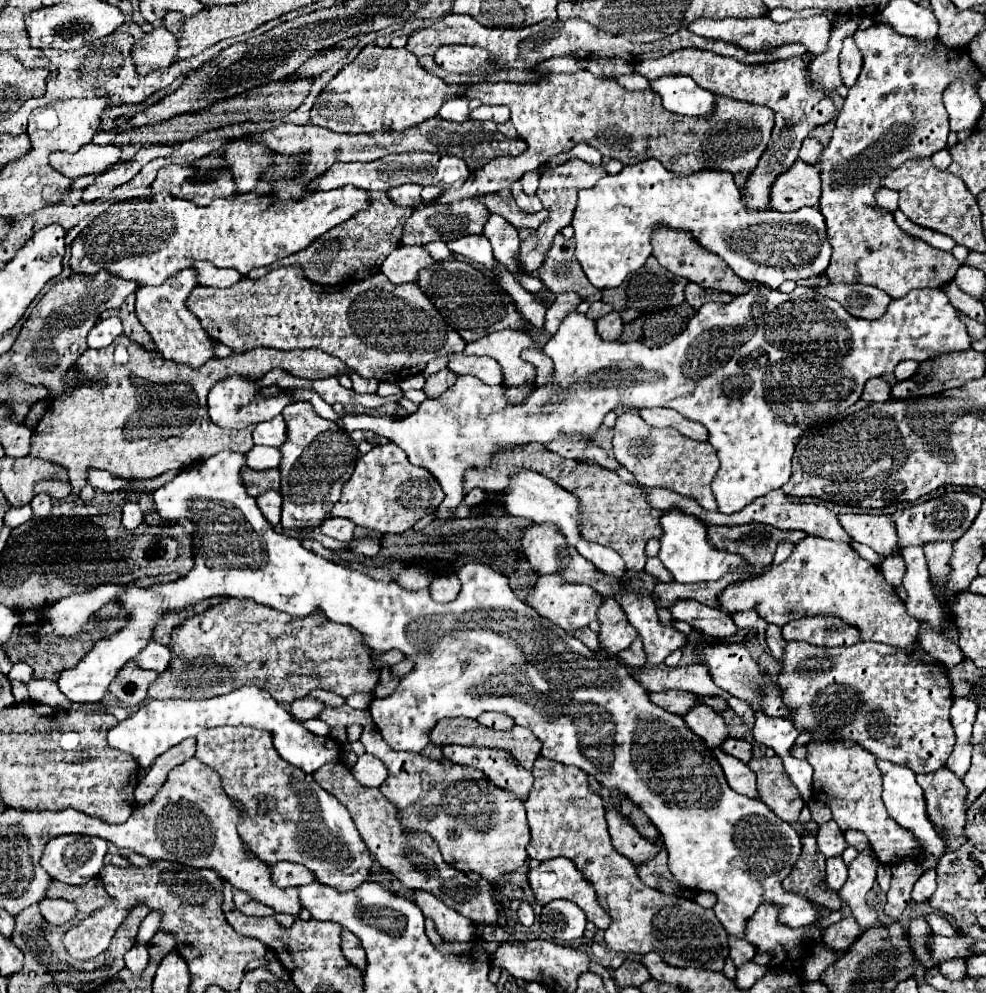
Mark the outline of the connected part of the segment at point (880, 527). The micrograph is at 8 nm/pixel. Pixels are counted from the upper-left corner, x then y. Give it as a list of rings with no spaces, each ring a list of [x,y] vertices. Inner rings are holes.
[[[859,513],[859,515],[839,515],[841,525],[857,543],[869,545],[873,551],[879,555],[895,555],[897,553],[897,531],[893,527],[893,519],[889,515],[869,515],[869,513]]]

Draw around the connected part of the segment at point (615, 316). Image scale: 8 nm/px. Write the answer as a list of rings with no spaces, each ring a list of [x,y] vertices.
[[[617,311],[601,317],[597,321],[597,333],[601,335],[601,339],[605,341],[617,341],[623,333],[623,321],[621,321],[621,315]]]

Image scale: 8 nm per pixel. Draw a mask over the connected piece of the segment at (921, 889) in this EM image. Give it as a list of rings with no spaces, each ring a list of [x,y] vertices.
[[[929,869],[929,871],[925,871],[925,873],[919,877],[919,881],[915,883],[911,897],[913,897],[913,901],[923,903],[923,901],[927,901],[927,899],[933,895],[935,889],[937,889],[937,883],[935,883],[935,871]]]

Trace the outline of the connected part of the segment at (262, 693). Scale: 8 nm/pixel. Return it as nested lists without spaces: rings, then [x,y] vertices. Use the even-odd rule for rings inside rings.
[[[241,687],[227,695],[203,699],[203,701],[193,701],[193,699],[149,701],[145,703],[145,707],[139,707],[137,715],[127,717],[125,721],[121,721],[121,725],[111,729],[109,745],[113,749],[131,753],[141,767],[149,767],[159,755],[179,745],[183,739],[195,737],[203,729],[221,727],[221,725],[249,725],[255,729],[267,729],[273,737],[273,745],[277,753],[287,763],[303,769],[305,773],[317,771],[327,761],[339,761],[339,743],[309,733],[265,689],[257,689],[257,687]]]

